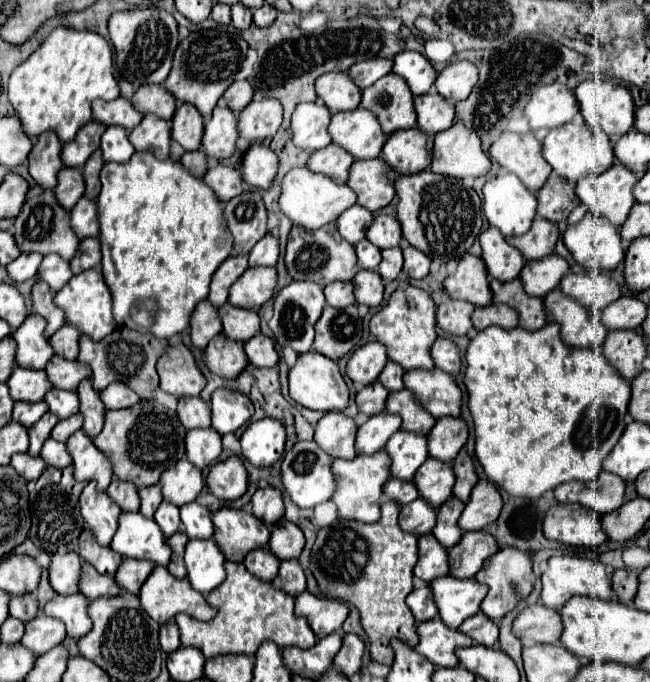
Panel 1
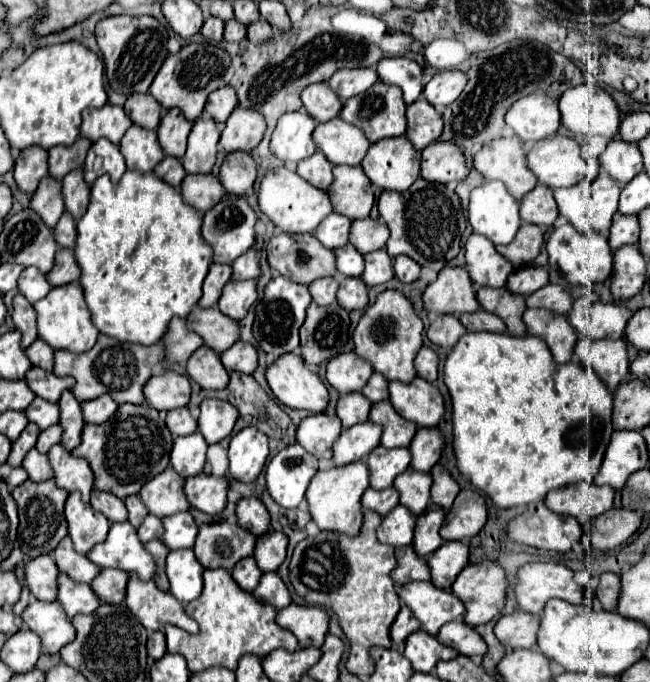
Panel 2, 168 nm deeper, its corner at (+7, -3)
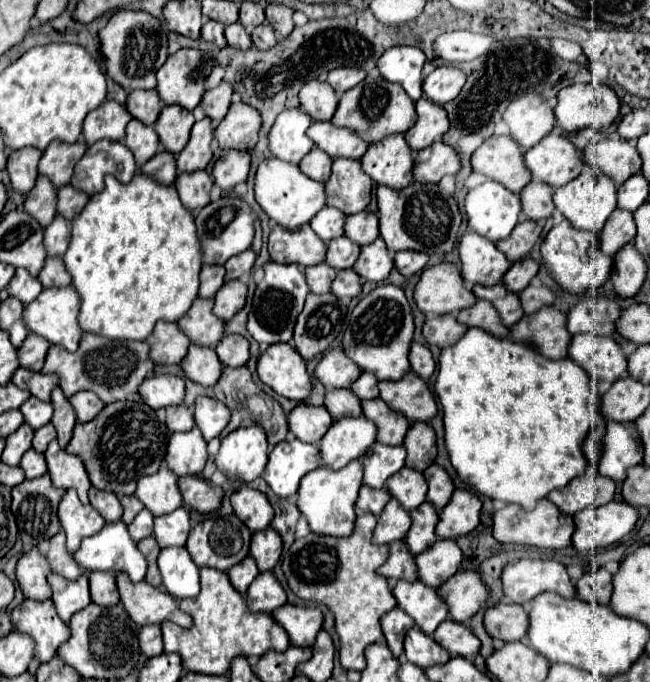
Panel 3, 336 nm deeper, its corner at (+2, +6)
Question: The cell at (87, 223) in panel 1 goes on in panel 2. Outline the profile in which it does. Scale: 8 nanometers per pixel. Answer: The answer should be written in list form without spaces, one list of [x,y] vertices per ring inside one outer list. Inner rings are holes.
[[[63,214],[57,222],[57,226],[53,228],[53,238],[57,242],[57,246],[61,248],[73,248],[75,246],[75,220],[69,214]]]

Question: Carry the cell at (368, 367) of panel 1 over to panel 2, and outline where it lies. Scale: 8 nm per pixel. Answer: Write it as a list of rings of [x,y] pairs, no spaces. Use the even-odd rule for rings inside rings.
[[[347,352],[329,360],[325,378],[339,394],[349,394],[359,392],[371,374],[373,368],[365,360],[361,360],[355,352]]]

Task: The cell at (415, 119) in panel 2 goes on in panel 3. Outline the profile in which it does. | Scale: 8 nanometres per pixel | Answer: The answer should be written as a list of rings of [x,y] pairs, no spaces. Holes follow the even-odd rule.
[[[420,97],[416,101],[416,113],[418,113],[418,119],[416,119],[414,127],[410,127],[404,135],[408,145],[412,147],[412,151],[420,151],[420,149],[432,145],[450,127],[446,109],[432,103],[428,97]]]

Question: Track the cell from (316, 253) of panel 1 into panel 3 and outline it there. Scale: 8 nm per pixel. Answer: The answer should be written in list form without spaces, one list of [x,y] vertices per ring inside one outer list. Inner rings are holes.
[[[274,225],[268,237],[268,251],[276,263],[294,263],[298,267],[310,267],[324,263],[328,245],[312,231],[310,225],[304,225],[296,231]]]

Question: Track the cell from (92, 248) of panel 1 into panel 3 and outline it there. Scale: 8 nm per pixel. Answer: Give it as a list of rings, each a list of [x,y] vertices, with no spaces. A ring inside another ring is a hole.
[[[48,257],[38,279],[44,287],[66,287],[72,283],[72,277],[66,271],[66,265],[60,257]]]

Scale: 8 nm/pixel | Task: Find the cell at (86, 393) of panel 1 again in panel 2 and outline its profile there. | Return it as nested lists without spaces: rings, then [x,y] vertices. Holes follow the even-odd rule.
[[[67,390],[61,394],[59,402],[59,424],[63,426],[63,438],[61,438],[61,446],[65,450],[73,450],[79,446],[81,442],[81,430],[85,426],[83,418],[81,418],[81,406],[75,400],[75,396]]]

